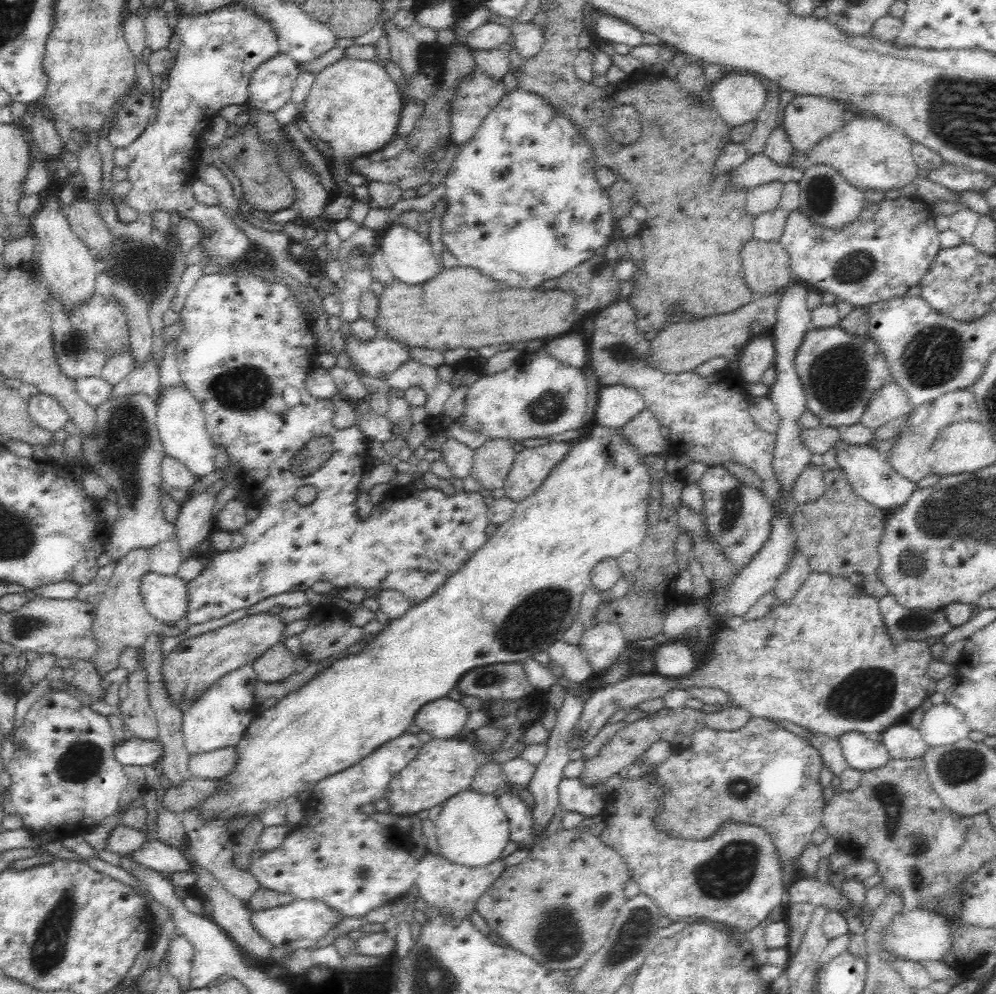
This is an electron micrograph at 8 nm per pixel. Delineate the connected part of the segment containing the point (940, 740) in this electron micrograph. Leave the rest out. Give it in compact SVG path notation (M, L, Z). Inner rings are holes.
M948 702L932 705L918 729L929 748L954 745L971 731L962 713Z

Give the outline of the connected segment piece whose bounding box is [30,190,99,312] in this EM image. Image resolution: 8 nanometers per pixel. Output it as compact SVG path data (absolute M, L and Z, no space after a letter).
M46 190L42 193L39 209L32 216L30 232L40 247L39 260L46 285L70 312L74 306L94 294L99 267L93 251L74 234L65 213L58 192Z

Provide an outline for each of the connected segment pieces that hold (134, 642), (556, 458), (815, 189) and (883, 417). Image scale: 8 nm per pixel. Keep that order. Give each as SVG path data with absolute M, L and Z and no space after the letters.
M136 548L132 552L126 554L124 558L120 558L115 563L115 569L110 578L107 589L104 591L98 605L97 616L94 618L94 637L98 641L98 652L92 658L92 662L102 676L109 670L117 667L119 654L128 650L137 650L143 648L150 634L160 634L162 636L174 636L183 632L184 627L167 625L156 620L151 614L148 614L146 605L140 594L139 584L142 575L149 571L149 549Z
M534 442L515 453L503 489L516 502L530 496L549 475L550 470L568 454L570 443Z
M816 165L806 170L799 180L799 211L809 218L809 222L830 230L838 230L858 218L867 203L864 191L848 184L844 177L832 166Z
M894 382L886 383L870 400L860 422L864 428L873 431L888 421L912 413L913 408L904 388Z

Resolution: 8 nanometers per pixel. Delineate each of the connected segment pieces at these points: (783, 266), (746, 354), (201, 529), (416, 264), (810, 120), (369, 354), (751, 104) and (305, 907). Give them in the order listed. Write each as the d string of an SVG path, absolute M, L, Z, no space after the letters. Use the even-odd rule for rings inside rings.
M753 238L742 246L741 252L744 279L755 296L764 296L775 291L781 292L785 286L794 281L795 277L789 262L789 254L784 250L780 241L762 242Z
M770 330L757 337L754 336L742 350L738 363L738 373L746 384L760 384L762 375L774 364L774 338Z
M205 487L200 492L190 494L179 506L179 515L175 518L175 523L182 560L190 559L195 548L214 531L216 500L218 494Z
M392 222L381 232L378 243L395 280L418 285L438 274L430 241L410 227Z
M796 95L784 106L781 125L793 147L804 153L846 122L844 112L841 102L825 96Z
M350 335L343 341L344 354L357 368L376 380L384 379L410 359L407 346L394 339L377 336L372 340L358 340L356 336Z
M734 72L722 75L711 87L708 98L721 119L736 127L758 118L768 95L759 76Z
M294 900L291 903L251 911L249 919L254 930L264 937L266 942L276 948L284 947L285 950L310 949L326 936L326 932L336 922L337 910L331 910L328 905L315 900Z

